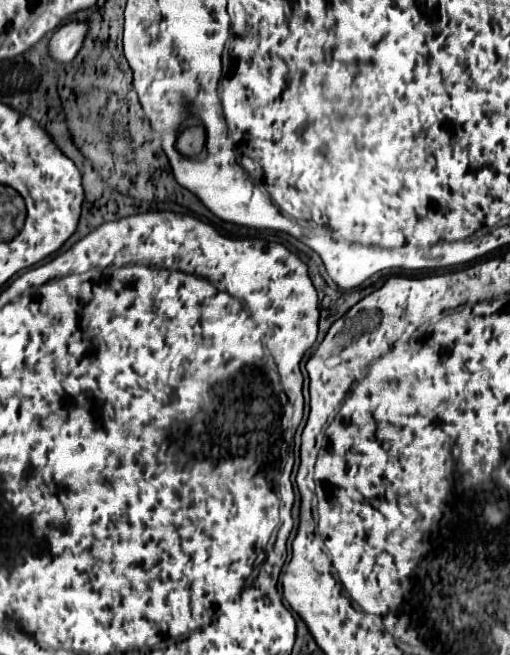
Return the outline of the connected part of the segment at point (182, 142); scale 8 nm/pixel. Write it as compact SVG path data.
M189 127L189 129L181 131L181 135L179 135L179 151L183 155L193 157L193 155L201 153L203 145L205 145L205 129L203 127Z

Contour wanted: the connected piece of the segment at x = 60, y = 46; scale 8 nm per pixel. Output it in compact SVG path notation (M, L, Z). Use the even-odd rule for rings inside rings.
M69 21L63 27L59 27L49 41L51 57L63 63L73 61L83 47L87 31L89 31L87 21Z

